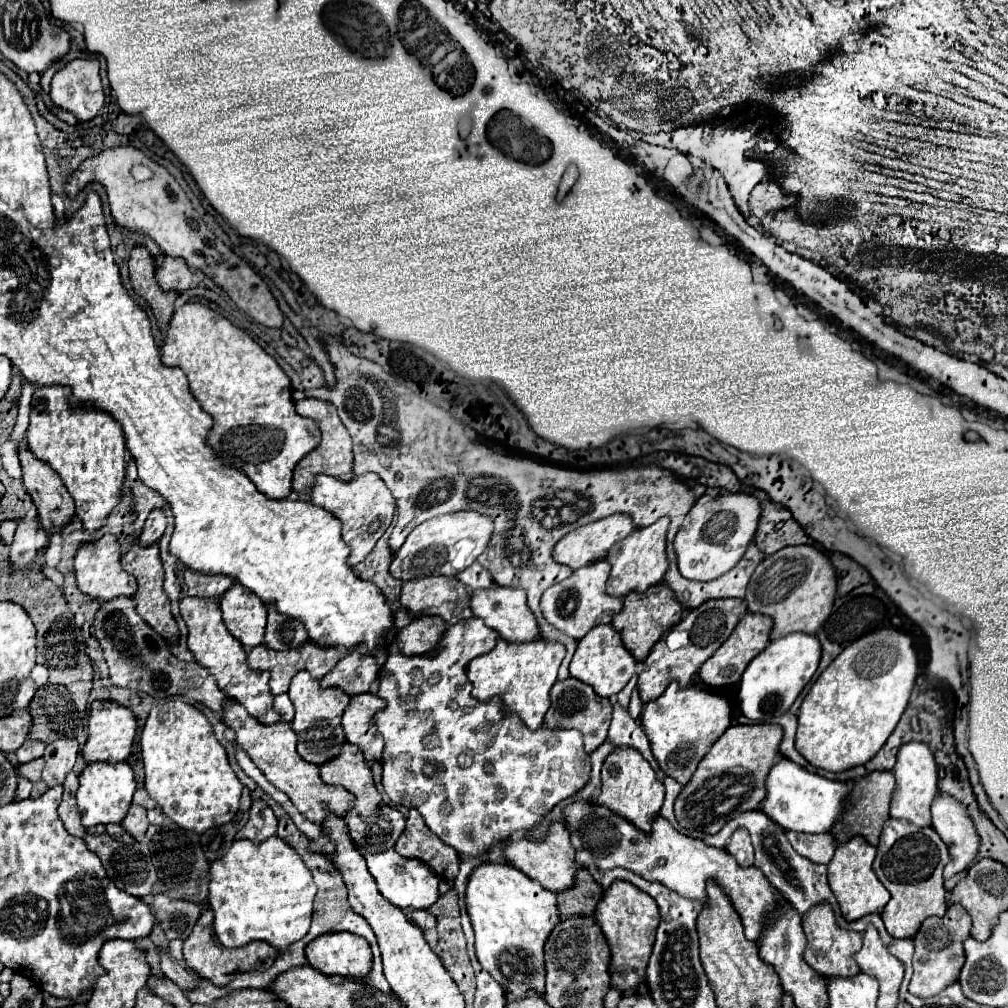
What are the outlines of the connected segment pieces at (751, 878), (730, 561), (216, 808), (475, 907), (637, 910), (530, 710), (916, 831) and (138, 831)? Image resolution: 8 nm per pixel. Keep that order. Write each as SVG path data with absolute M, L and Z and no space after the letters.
M575 800L573 804L565 806L563 814L565 826L571 832L571 844L577 850L577 864L595 870L611 870L615 866L623 866L643 876L645 880L661 882L673 892L679 892L691 900L699 900L701 904L707 904L707 882L715 882L717 886L725 888L723 892L729 896L733 908L737 908L737 914L745 926L745 936L749 940L759 938L763 912L767 912L775 902L781 902L781 896L765 880L759 868L741 868L725 848L713 848L699 838L677 832L663 816L653 818L651 832L643 832L613 810L609 812L607 806L589 800Z
M703 494L679 528L673 548L679 562L679 572L689 580L713 580L733 568L741 554L745 554L747 544L753 540L757 530L757 520L761 514L761 506L755 496L749 494L721 494L711 498Z
M171 700L167 704L159 704L151 708L147 722L143 726L143 732L141 732L139 744L141 744L143 764L145 764L145 790L159 804L161 812L169 816L175 824L179 824L185 830L203 834L211 826L225 824L235 816L235 812L239 810L243 784L231 770L227 752L215 738L213 726L209 724L209 720L203 716L201 710L181 700Z
M479 864L467 880L465 908L475 930L475 952L479 964L515 998L529 988L545 990L543 946L551 928L559 922L555 894L529 880L511 864Z
M615 880L603 892L595 910L595 920L605 932L605 938L611 948L611 986L619 988L621 992L635 990L645 978L645 966L649 960L649 952L653 948L653 930L659 924L659 908L655 900L649 894L641 892L637 886L625 880Z
M501 638L497 646L485 656L475 658L469 664L469 680L473 682L473 696L479 702L501 698L505 710L503 714L517 714L529 730L539 730L543 726L543 716L549 708L549 690L557 682L557 670L565 656L563 644L553 644L547 640L535 640L533 644L505 644Z
M887 820L873 870L881 884L891 892L891 900L881 912L881 918L893 938L913 938L925 918L945 914L947 904L943 888L943 868L949 860L951 856L947 852L947 846L939 840L939 834L931 826L919 828L905 820Z
M131 804L125 820L121 822L121 826L123 826L135 840L141 840L141 838L145 836L145 832L147 832L149 822L147 822L147 814L145 814L145 812L147 812L147 810L145 810L143 806Z

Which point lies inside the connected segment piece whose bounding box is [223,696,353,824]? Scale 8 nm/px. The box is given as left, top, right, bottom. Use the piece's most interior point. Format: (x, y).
(271, 747)

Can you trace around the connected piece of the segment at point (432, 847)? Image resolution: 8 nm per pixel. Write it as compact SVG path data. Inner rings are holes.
M409 808L409 818L403 834L399 836L395 850L405 858L417 858L429 864L433 872L441 878L453 880L459 870L459 854L449 848L445 842L437 840L429 828L425 828L425 822L421 820L419 812Z

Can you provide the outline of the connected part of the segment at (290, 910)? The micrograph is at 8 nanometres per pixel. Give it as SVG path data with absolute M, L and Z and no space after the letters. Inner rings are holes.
M275 834L259 844L235 840L229 854L211 862L209 876L209 906L215 912L213 928L225 948L265 940L277 950L285 950L309 932L317 888L301 856L281 836Z

